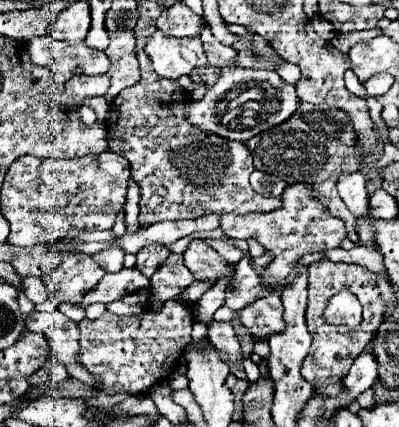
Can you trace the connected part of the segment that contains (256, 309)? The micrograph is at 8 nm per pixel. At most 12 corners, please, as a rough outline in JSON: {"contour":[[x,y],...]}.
{"contour":[[279,291],[241,309],[241,323],[259,341],[283,333]]}

